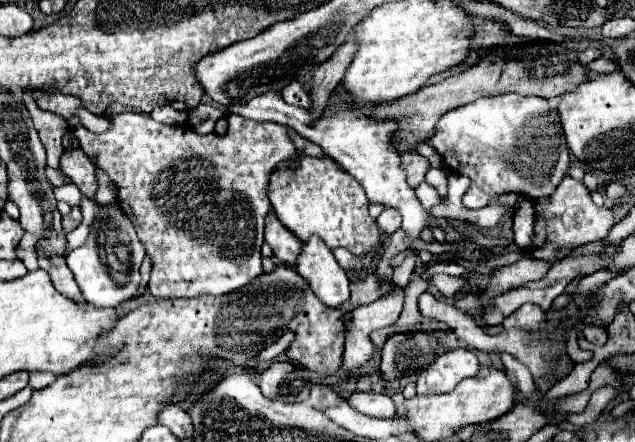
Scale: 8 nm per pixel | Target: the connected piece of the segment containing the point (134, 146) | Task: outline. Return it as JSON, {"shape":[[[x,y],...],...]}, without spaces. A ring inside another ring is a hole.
{"shape":[[[60,92],[56,94],[42,94],[36,98],[36,104],[40,110],[46,110],[46,112],[52,112],[52,114],[58,114],[62,116],[70,130],[78,136],[80,140],[80,148],[88,154],[88,156],[94,156],[96,158],[96,164],[98,168],[102,168],[108,178],[114,182],[116,190],[118,190],[118,202],[122,206],[122,210],[126,210],[130,214],[130,218],[134,220],[134,226],[136,226],[136,232],[138,232],[138,238],[142,240],[142,244],[146,246],[146,254],[152,262],[152,276],[150,276],[150,284],[148,284],[148,292],[154,296],[154,298],[194,298],[194,296],[200,296],[200,294],[212,294],[212,296],[222,296],[222,294],[228,294],[232,290],[238,290],[240,286],[252,282],[254,278],[262,276],[262,264],[260,264],[260,246],[264,242],[264,218],[266,214],[270,212],[270,202],[268,202],[268,180],[270,180],[270,174],[272,170],[276,168],[276,164],[280,164],[282,160],[288,160],[296,154],[296,146],[286,130],[286,126],[282,124],[276,124],[276,122],[256,122],[256,120],[246,120],[238,114],[230,114],[228,116],[228,132],[224,136],[216,136],[216,134],[198,134],[194,132],[190,126],[168,126],[168,124],[160,124],[156,120],[152,120],[150,116],[146,114],[136,114],[136,112],[122,112],[122,114],[114,114],[110,116],[112,120],[112,128],[106,132],[106,134],[94,134],[90,130],[86,130],[78,116],[76,116],[76,108],[82,106],[80,98],[76,96],[64,96]]]}

